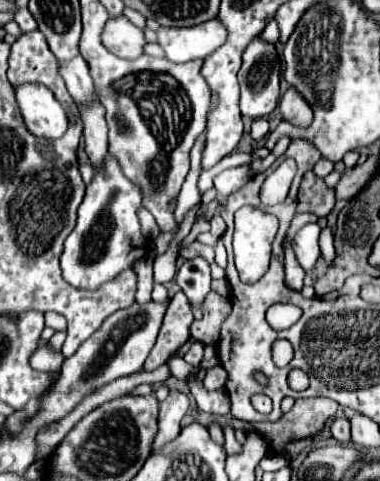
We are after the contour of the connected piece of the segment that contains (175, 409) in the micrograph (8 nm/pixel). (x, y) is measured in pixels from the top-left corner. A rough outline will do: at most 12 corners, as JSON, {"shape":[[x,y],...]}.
{"shape":[[178,390],[160,404],[154,450],[180,434],[190,400]]}

